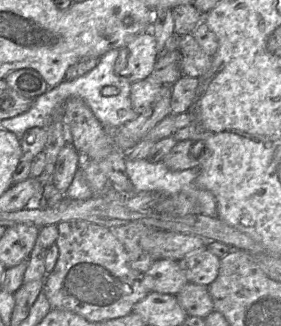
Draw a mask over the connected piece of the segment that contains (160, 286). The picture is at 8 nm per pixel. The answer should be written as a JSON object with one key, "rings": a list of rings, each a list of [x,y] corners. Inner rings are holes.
{"rings":[[[156,260],[144,274],[145,285],[150,292],[176,295],[187,284],[188,279],[179,261]]]}

